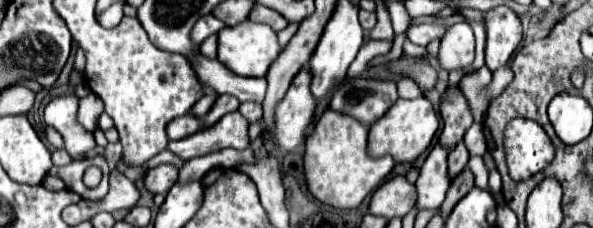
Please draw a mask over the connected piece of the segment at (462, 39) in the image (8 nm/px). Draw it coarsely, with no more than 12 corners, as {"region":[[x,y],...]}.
{"region":[[455,23],[441,39],[439,63],[459,69],[473,63],[469,23]]}

